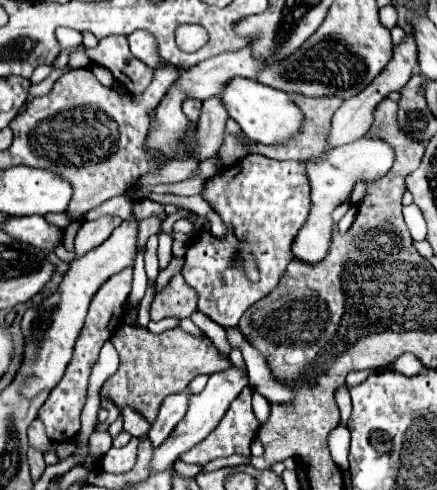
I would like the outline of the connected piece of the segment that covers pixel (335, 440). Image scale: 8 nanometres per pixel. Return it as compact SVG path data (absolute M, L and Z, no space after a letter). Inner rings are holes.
M338 426L332 432L332 458L342 470L348 470L348 446L350 446L350 430L346 426Z

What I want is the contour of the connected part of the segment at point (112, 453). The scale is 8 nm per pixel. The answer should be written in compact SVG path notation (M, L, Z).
M132 438L126 446L122 448L110 448L102 458L100 458L100 470L110 472L110 474L124 474L134 468L136 464L136 454L138 454L138 444L140 438Z

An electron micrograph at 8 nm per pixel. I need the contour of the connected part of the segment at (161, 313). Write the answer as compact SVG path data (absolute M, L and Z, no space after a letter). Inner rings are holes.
M174 276L152 304L152 320L188 318L196 310L196 304L198 298L192 286L188 286L182 276Z

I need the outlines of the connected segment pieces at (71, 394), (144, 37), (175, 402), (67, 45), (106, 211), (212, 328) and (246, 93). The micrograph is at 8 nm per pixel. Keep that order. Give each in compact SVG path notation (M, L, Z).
M122 270L122 274L114 274L110 280L106 280L100 290L96 292L96 296L90 302L90 310L86 316L86 324L78 336L76 348L74 348L74 356L66 368L64 378L58 382L58 386L50 392L48 400L44 402L44 406L38 412L38 418L44 422L48 438L54 442L68 442L74 440L74 436L80 430L80 412L84 408L86 396L88 396L88 380L90 380L90 372L92 366L98 360L100 348L102 344L112 336L114 332L114 318L118 318L118 326L122 322L124 316L124 302L130 294L132 288L132 270Z
M132 32L128 36L130 42L130 50L136 58L140 58L144 64L148 64L150 68L157 68L165 60L156 50L156 40L152 38L152 34L148 32Z
M184 390L180 394L172 394L162 402L160 414L156 418L156 422L152 424L150 432L148 432L148 440L152 442L152 448L158 448L160 444L164 444L164 440L172 434L172 430L178 426L178 422L184 418L186 408L188 408L188 396L190 392Z
M58 28L56 38L58 38L58 44L62 50L70 50L70 48L76 48L78 44L82 44L82 34L76 30L68 30L68 28Z
M128 196L110 198L110 200L102 202L100 206L96 206L94 210L90 210L90 212L86 214L86 220L96 220L98 216L120 216L122 220L128 220L128 218L132 216L130 198L128 198Z
M198 310L190 316L190 320L208 336L208 338L212 338L214 340L214 344L218 346L218 350L220 352L224 352L224 354L230 354L230 344L228 344L228 340L226 340L226 330L220 326L220 324L216 324L216 322L212 322L210 318L206 318L204 314L200 314Z
M236 76L236 78L228 80L224 84L220 100L222 100L226 112L230 114L230 118L234 118L240 124L242 132L248 138L262 142L262 144L286 142L292 134L298 132L298 128L302 124L300 108L296 108L296 104L292 102L292 98L284 90L264 86L256 80L244 78L244 76Z

